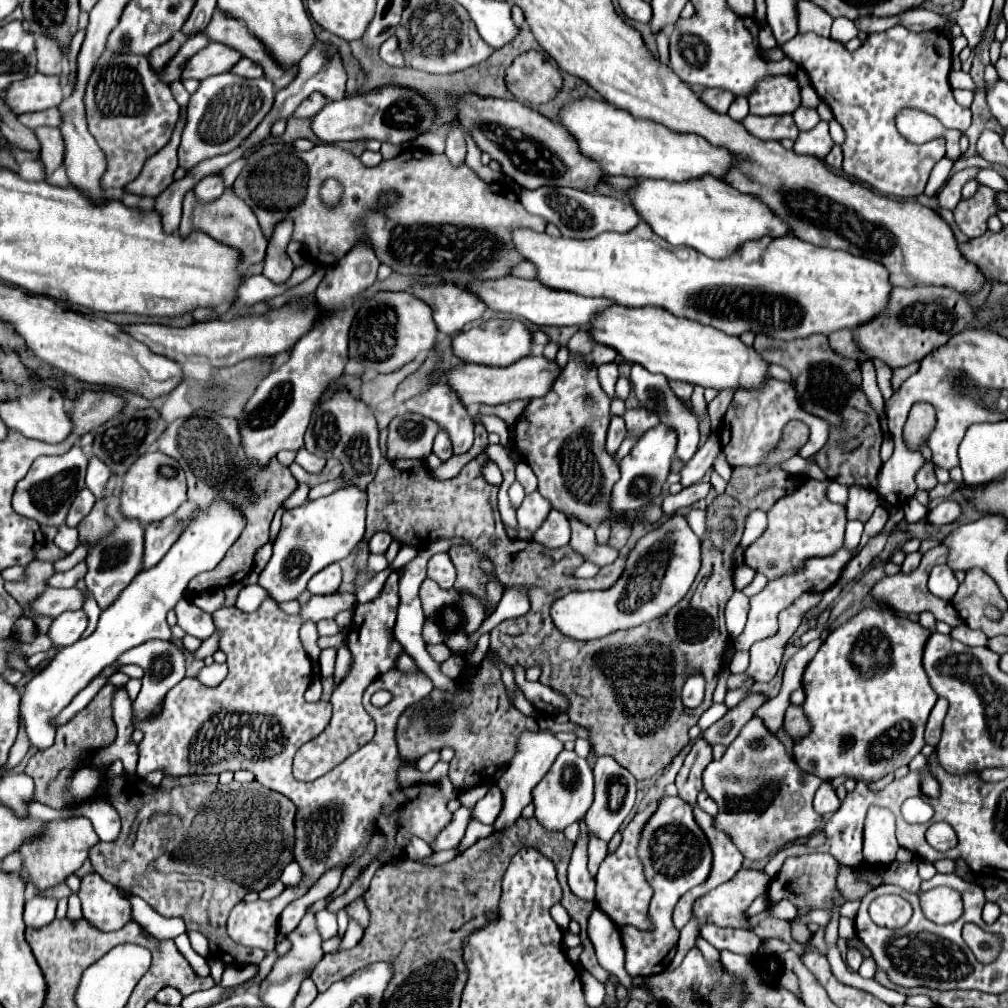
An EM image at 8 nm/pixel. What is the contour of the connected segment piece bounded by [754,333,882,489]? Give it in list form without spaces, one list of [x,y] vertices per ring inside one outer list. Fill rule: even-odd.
[[[756,335],[756,351],[770,359],[770,363],[786,367],[794,377],[794,387],[802,407],[808,413],[824,417],[832,423],[828,443],[818,451],[818,465],[826,475],[840,475],[842,485],[862,485],[868,489],[876,487],[876,475],[882,467],[880,445],[882,431],[878,423],[878,413],[868,403],[862,391],[862,373],[858,361],[846,359],[834,353],[828,345],[826,335],[808,335],[804,339],[780,341],[768,335]],[[840,421],[846,421],[846,429],[840,431]]]

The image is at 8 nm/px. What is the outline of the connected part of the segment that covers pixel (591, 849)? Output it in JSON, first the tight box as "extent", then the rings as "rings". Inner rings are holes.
{"extent":[588,835,608,875],"rings":[[[590,835],[590,843],[588,843],[588,871],[590,871],[590,875],[596,875],[606,853],[608,853],[608,843],[598,839],[596,835]]]}

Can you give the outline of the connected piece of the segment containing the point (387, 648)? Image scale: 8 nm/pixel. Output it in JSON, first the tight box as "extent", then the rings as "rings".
{"extent":[294,571,404,781],"rings":[[[394,571],[386,581],[384,591],[372,603],[356,605],[352,627],[346,637],[346,645],[352,653],[352,671],[350,671],[348,679],[344,679],[344,683],[340,683],[340,687],[336,687],[332,693],[330,703],[334,705],[334,715],[332,715],[332,721],[326,727],[326,731],[320,733],[318,737],[314,737],[312,741],[308,741],[306,745],[302,745],[294,757],[294,777],[298,781],[314,781],[314,779],[322,777],[324,773],[332,771],[340,761],[350,757],[354,751],[358,751],[362,745],[366,745],[372,739],[374,721],[362,707],[362,693],[376,677],[390,671],[396,665],[398,657],[404,653],[402,645],[392,635],[398,603],[400,603],[398,573]]]}

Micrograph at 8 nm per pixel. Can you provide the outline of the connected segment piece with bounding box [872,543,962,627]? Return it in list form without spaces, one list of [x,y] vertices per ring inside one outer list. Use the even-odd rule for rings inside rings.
[[[944,543],[932,547],[930,551],[926,551],[922,555],[922,563],[918,565],[916,571],[910,571],[910,573],[896,573],[896,575],[890,575],[890,577],[884,577],[882,581],[878,581],[872,589],[872,597],[880,603],[886,603],[890,605],[892,609],[896,609],[898,613],[922,613],[922,611],[932,611],[936,619],[940,621],[946,621],[950,627],[956,627],[962,623],[962,619],[956,615],[956,609],[950,605],[950,603],[944,603],[942,599],[930,599],[930,591],[926,587],[926,581],[928,581],[928,575],[932,571],[932,567],[936,565],[942,565],[948,561],[948,547]]]

